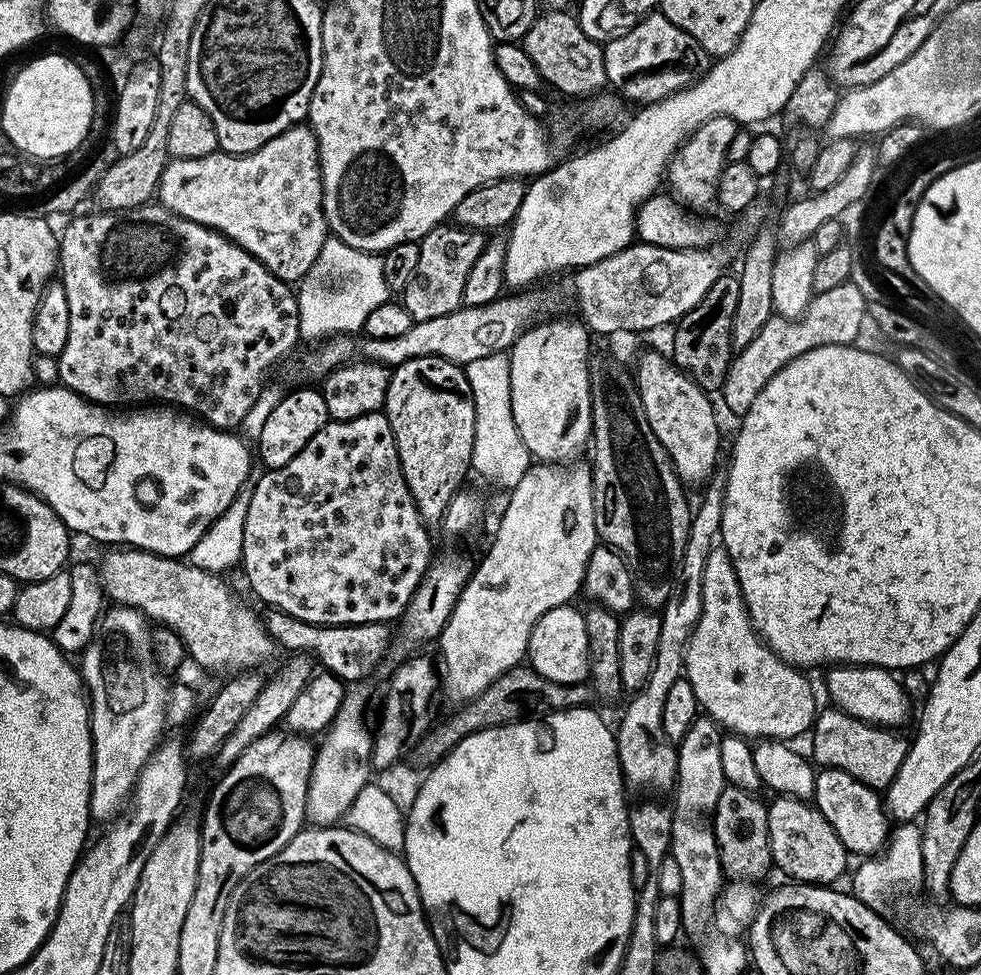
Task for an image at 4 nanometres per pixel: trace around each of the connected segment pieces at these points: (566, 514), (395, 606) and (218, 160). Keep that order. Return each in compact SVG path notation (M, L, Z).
M536 462L526 470L521 482L518 486L514 486L507 493L508 505L504 508L504 513L500 516L500 525L496 528L496 537L492 540L492 545L488 548L488 553L480 560L480 565L471 569L468 581L464 584L463 590L460 592L458 602L454 606L454 610L450 614L450 618L446 622L444 629L440 631L438 637L438 645L440 644L440 656L444 659L444 672L442 668L442 692L453 700L453 705L460 706L465 702L471 702L476 696L482 694L490 682L494 682L502 674L506 674L506 670L517 667L527 657L528 643L530 642L530 634L532 627L538 622L538 618L542 618L542 614L546 614L546 610L554 610L558 606L575 601L577 592L581 591L584 575L588 569L588 559L590 554L598 546L598 537L596 535L596 527L594 526L594 498L592 497L592 469L587 463L576 464L577 462L564 464L549 464L547 462Z
M383 411L371 412L362 418L353 420L332 420L286 466L269 468L265 476L253 486L248 496L248 509L244 515L244 527L238 533L238 549L244 555L244 576L252 587L252 592L269 609L285 612L302 622L335 626L338 624L382 624L399 621L408 603L418 590L418 586L428 573L434 553L432 540L428 537L429 525L418 514L418 506L410 496L410 486L406 486L406 478L402 478L402 462L398 462L398 446L394 442L394 430L390 430L390 422Z
M304 122L295 124L293 128L287 128L285 132L278 134L278 138L270 138L270 142L266 142L258 150L254 150L253 152L233 154L223 150L217 150L217 152L210 154L206 158L169 159L168 165L165 166L164 173L160 179L158 200L159 203L163 204L165 208L169 208L174 214L178 214L190 222L198 222L202 226L213 228L216 232L221 232L227 240L232 240L238 246L242 246L242 250L246 250L251 256L258 258L258 262L262 262L262 266L266 266L266 270L273 272L278 279L289 282L299 282L312 271L312 267L322 250L322 246L330 238L328 223L324 217L324 195L322 194L322 178L320 177L320 151L318 150L318 142L311 127Z

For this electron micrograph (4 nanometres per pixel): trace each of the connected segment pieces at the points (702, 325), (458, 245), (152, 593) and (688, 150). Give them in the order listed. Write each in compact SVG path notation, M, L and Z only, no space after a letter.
M721 274L710 286L706 298L694 310L690 310L682 319L676 321L672 332L672 352L670 359L692 381L709 394L721 391L726 382L728 367L734 357L732 347L732 323L734 310L738 310L739 275Z
M455 222L442 223L424 235L419 241L418 270L414 270L414 278L410 278L402 293L402 303L413 321L442 318L442 314L455 312L464 304L466 278L470 278L470 270L478 262L485 243L485 233L461 228Z
M121 547L108 550L98 563L98 575L107 597L117 605L139 608L149 621L161 620L161 625L169 626L183 641L187 655L200 668L208 672L228 672L227 674L247 673L259 669L263 660L272 656L274 641L264 627L264 621L255 616L238 597L232 588L212 570L195 562L156 556L154 553L140 551L138 548Z
M715 116L698 130L694 130L691 136L680 145L680 149L672 155L672 161L668 164L666 184L671 195L675 196L681 204L692 210L704 210L700 208L713 207L716 198L716 187L720 176L724 173L728 161L730 142L733 141L738 125L728 116Z

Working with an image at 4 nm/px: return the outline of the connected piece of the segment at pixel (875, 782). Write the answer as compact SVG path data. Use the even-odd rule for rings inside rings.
M828 706L825 712L823 709L817 715L816 722L810 729L810 756L820 768L846 770L846 774L850 774L868 788L887 790L908 753L909 741L903 740L900 734L899 731L854 718L835 706Z

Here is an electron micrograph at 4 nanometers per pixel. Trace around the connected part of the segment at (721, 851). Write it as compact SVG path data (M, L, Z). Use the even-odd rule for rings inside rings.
M725 786L722 798L718 798L718 806L710 813L720 864L725 877L732 882L753 882L773 867L768 804L760 801L756 795L755 791L746 788Z

